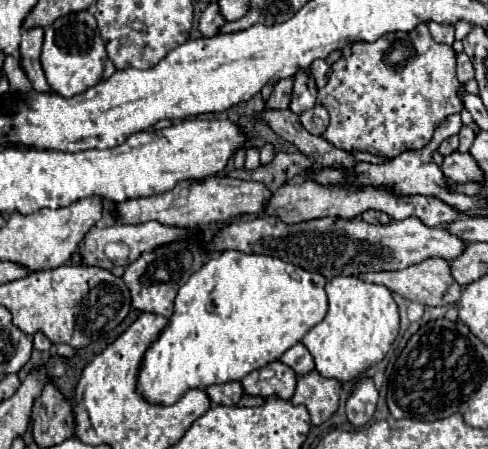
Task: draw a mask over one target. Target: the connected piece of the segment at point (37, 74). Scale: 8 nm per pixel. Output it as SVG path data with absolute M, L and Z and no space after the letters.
M31 28L31 30L23 30L23 38L21 38L21 68L25 70L27 78L33 84L33 90L37 92L51 92L43 68L41 68L41 46L43 46L43 28Z

